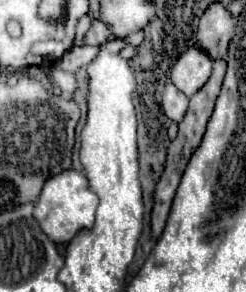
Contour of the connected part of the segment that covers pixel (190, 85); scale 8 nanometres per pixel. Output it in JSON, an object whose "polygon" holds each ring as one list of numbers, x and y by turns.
{"polygon":[[195,44,193,48,189,48,187,52,183,52,179,56,179,60,173,66,171,72,171,82,185,94,185,96,193,96,195,92,199,92,205,82,211,76,211,66,213,60]]}

